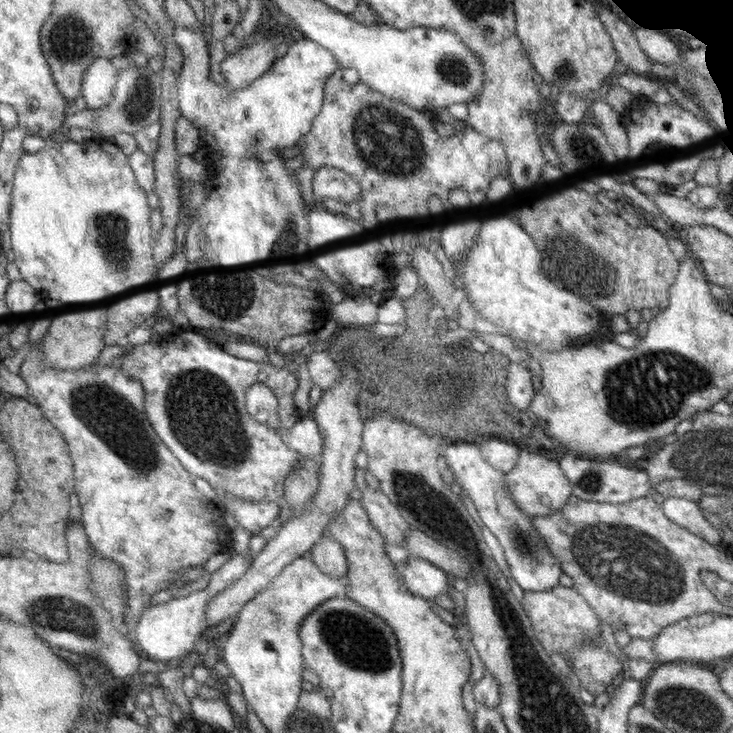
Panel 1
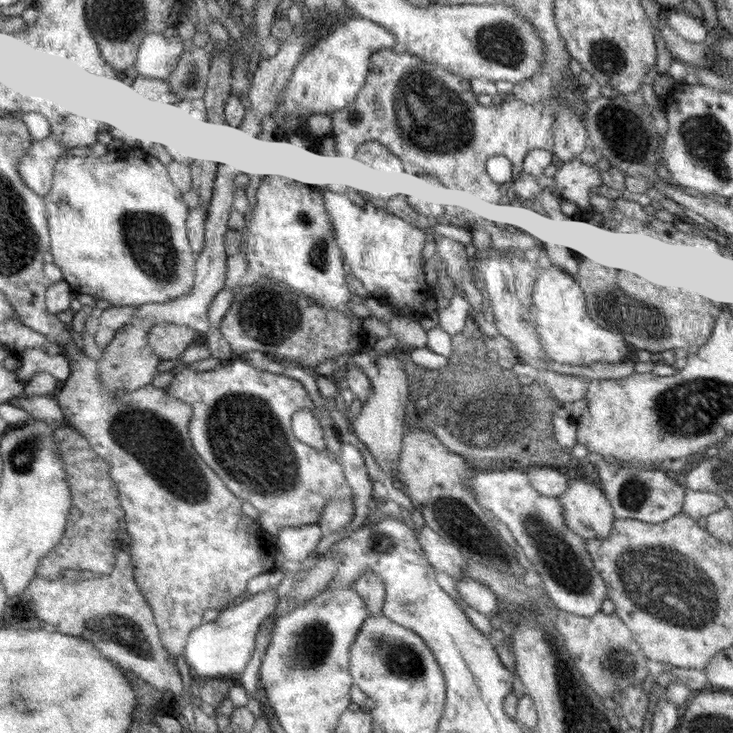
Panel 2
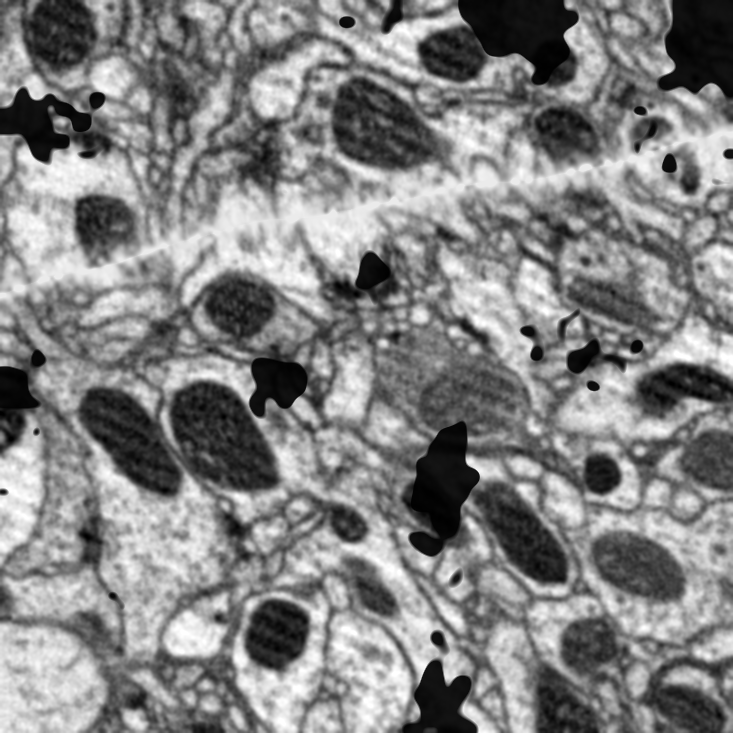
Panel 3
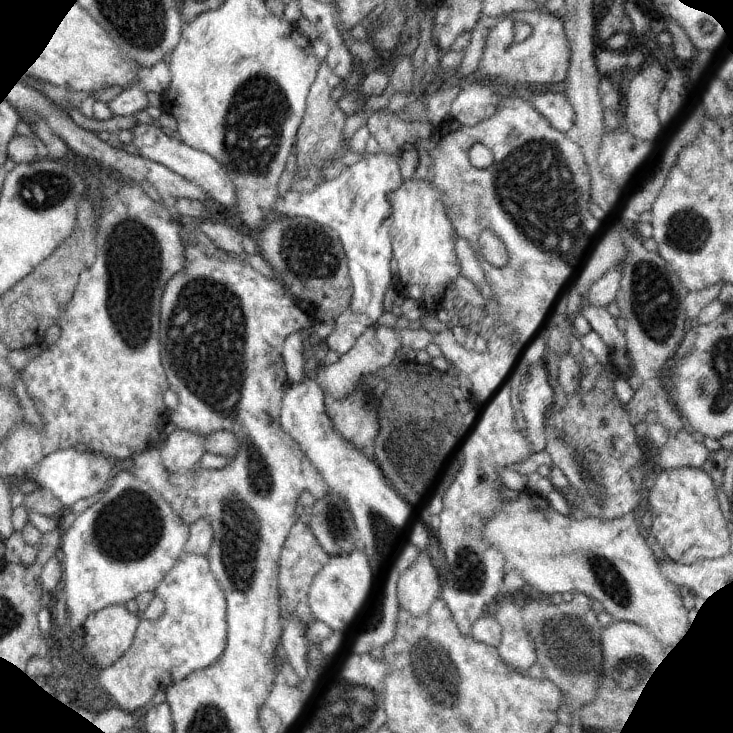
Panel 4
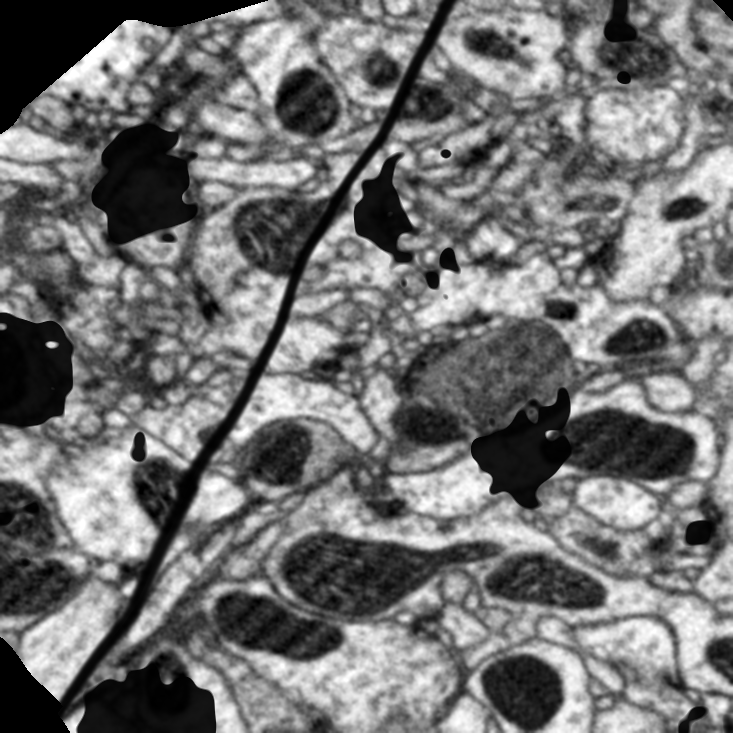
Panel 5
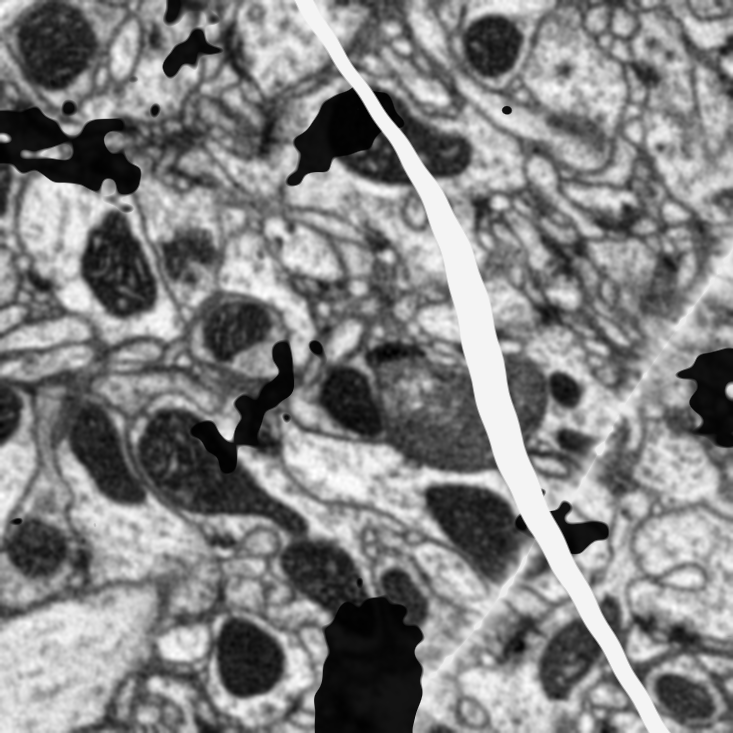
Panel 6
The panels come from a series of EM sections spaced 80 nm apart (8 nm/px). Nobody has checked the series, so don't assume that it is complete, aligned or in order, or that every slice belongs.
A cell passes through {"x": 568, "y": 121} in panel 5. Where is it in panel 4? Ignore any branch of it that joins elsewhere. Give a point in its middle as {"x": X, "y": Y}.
{"x": 682, "y": 449}

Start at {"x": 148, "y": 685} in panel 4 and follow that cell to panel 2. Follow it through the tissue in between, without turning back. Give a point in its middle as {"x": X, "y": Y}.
{"x": 394, "y": 666}

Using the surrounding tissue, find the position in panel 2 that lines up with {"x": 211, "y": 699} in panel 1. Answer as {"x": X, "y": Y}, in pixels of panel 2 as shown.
{"x": 251, "y": 719}

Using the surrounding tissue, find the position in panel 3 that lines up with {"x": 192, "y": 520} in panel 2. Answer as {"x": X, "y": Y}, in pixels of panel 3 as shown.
{"x": 160, "y": 508}

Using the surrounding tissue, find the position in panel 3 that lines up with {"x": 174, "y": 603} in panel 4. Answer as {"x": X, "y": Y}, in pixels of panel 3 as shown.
{"x": 355, "y": 670}

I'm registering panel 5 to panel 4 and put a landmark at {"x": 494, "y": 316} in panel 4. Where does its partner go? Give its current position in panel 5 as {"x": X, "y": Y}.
{"x": 380, "y": 286}

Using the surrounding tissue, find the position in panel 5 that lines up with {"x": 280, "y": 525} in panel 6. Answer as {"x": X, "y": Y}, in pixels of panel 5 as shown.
{"x": 459, "y": 565}

